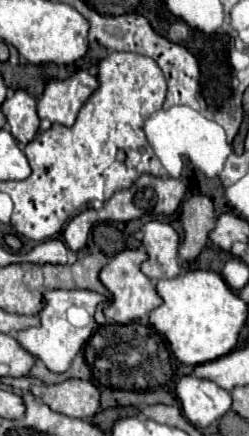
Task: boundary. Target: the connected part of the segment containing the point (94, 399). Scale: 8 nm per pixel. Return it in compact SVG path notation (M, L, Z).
M64 380L52 386L32 386L30 392L54 412L90 420L100 410L100 392L92 382Z

